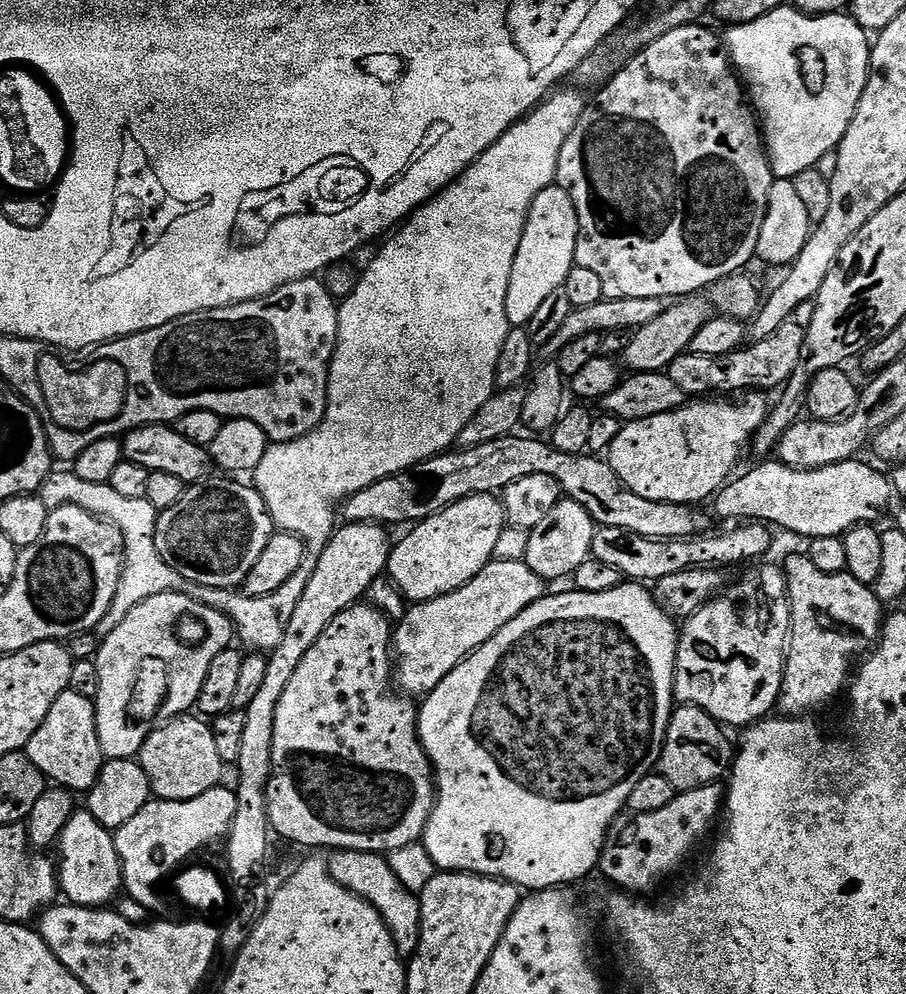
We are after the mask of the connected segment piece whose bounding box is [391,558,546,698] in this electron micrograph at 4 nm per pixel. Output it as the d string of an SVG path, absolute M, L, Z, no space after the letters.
M496 558L466 586L433 600L413 603L392 634L395 687L412 698L433 692L471 652L490 642L510 618L518 618L526 606L544 595L546 582L523 560Z

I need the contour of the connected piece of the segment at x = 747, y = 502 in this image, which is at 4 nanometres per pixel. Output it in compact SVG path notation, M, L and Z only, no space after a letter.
M768 458L757 468L744 472L740 477L729 479L724 487L716 493L714 503L716 512L724 522L759 522L777 529L785 528L796 536L808 540L814 538L843 537L845 532L862 524L872 524L890 508L890 480L876 468L863 464L863 459L853 458L821 468L791 468L781 464L779 459Z

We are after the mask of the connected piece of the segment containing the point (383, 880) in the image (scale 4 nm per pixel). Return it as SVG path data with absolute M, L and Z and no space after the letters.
M336 850L327 857L328 869L341 886L354 894L369 900L384 919L384 924L394 938L401 957L411 958L416 955L420 941L420 902L417 893L411 892L394 874L383 855L375 852L345 852Z

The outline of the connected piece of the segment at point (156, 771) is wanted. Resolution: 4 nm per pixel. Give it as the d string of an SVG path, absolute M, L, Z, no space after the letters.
M196 714L177 716L161 724L148 735L140 748L138 763L150 778L152 794L158 800L189 800L206 794L206 790L221 787L226 765L218 754L212 725Z

